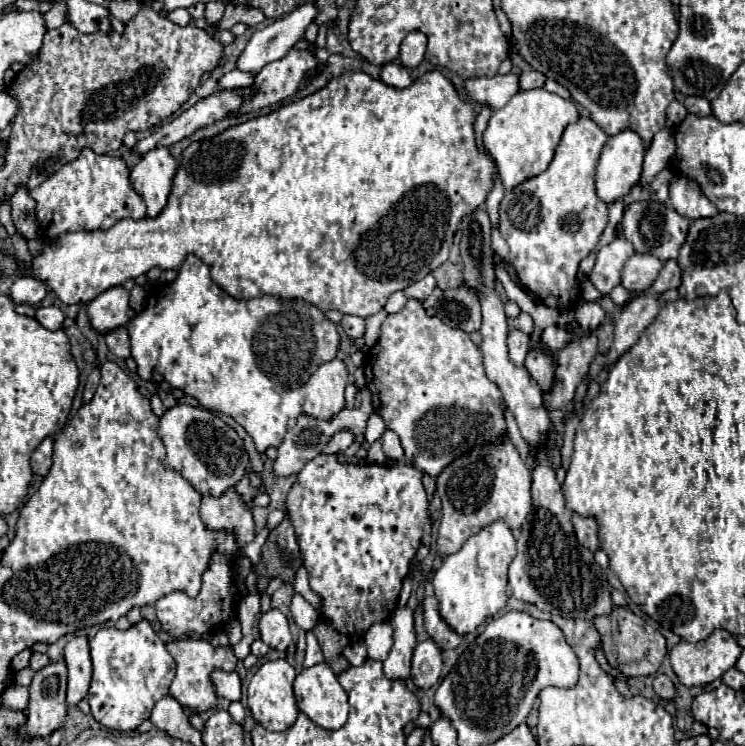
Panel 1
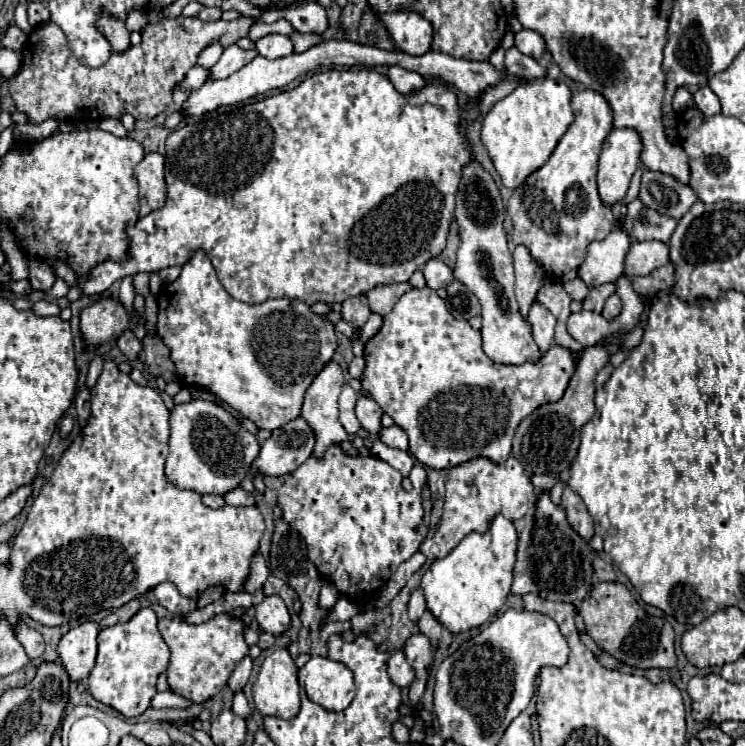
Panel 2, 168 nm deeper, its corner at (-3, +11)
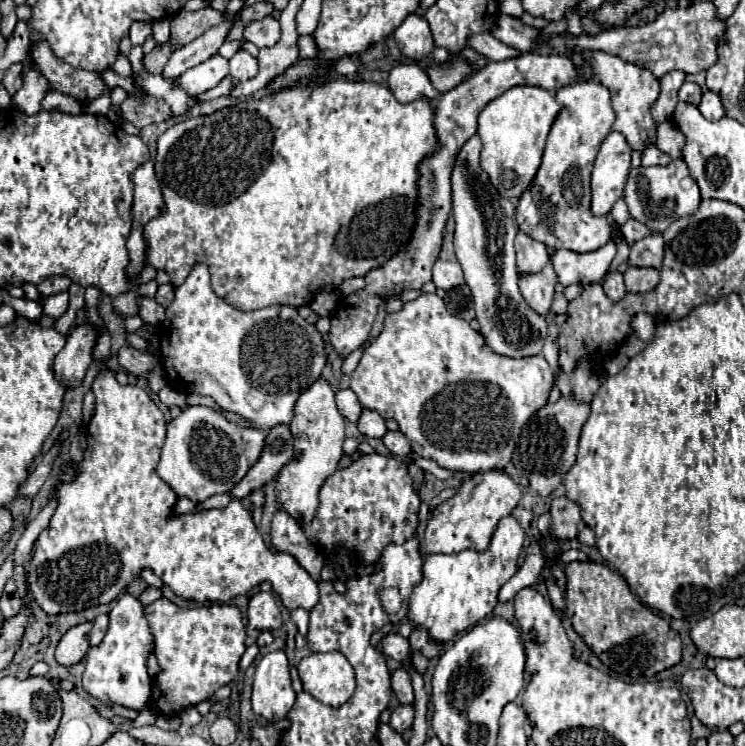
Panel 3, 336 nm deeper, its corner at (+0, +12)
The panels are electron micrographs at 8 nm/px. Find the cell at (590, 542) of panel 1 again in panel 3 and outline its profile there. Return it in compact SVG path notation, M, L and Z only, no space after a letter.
M559 496L551 502L551 532L561 540L573 540L583 528L581 508L575 500Z

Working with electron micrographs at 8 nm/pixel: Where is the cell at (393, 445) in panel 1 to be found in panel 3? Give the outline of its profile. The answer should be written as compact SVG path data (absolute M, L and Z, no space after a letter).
M399 430L397 432L387 432L381 440L399 458L407 458L411 454L411 444L409 444L409 440Z

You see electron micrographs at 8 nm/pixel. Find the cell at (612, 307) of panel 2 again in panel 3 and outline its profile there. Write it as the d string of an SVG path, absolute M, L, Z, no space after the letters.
M611 272L603 284L605 288L605 294L609 296L609 300L617 302L617 300L623 300L625 296L625 286L623 286L623 274L619 272Z

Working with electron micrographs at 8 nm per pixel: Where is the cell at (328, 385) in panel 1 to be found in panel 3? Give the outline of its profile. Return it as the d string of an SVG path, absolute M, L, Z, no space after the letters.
M325 378L315 380L297 400L295 416L289 424L295 444L293 444L293 460L281 470L277 476L277 502L291 516L303 516L311 520L317 510L317 492L337 468L337 462L343 454L341 446L345 440L345 418L339 414L335 406L335 392Z

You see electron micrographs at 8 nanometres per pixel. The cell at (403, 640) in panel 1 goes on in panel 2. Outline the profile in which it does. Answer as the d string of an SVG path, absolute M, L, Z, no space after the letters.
M402 649L390 655L390 661L388 661L388 675L390 675L392 683L398 685L400 689L412 685L412 681L414 681L414 669L412 669L412 665L408 665L408 661L406 661Z

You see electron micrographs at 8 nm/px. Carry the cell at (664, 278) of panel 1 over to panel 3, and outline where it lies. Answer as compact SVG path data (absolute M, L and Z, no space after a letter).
M627 268L625 272L625 288L633 294L643 294L653 290L661 280L659 270L655 268Z

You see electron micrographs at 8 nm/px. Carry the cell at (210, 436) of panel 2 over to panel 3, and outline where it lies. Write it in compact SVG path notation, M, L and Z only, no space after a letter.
M189 406L167 424L167 438L161 448L157 474L177 492L177 496L203 502L213 494L231 492L257 462L263 444L265 434L257 428L241 428L231 424L219 412L205 406Z

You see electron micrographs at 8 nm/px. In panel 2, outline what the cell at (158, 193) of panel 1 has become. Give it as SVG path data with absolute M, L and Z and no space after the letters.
M160 153L146 155L136 165L136 179L140 183L140 215L138 217L146 217L150 211L160 209L166 203L164 157Z

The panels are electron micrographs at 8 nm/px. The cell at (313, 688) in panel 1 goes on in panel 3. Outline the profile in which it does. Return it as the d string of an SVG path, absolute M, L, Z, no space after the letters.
M341 652L309 654L297 666L303 690L327 706L345 704L355 692L353 666Z

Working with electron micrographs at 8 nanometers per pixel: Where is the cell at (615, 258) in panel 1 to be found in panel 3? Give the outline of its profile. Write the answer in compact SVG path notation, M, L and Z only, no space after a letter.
M609 240L605 246L585 254L571 250L557 250L551 256L551 264L563 286L579 282L597 282L609 272L615 252L617 252L615 242Z

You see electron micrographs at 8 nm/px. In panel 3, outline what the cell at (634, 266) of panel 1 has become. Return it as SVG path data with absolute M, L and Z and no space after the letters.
M651 234L651 236L639 240L631 246L629 266L661 268L661 262L663 262L663 238L661 238L661 234Z

